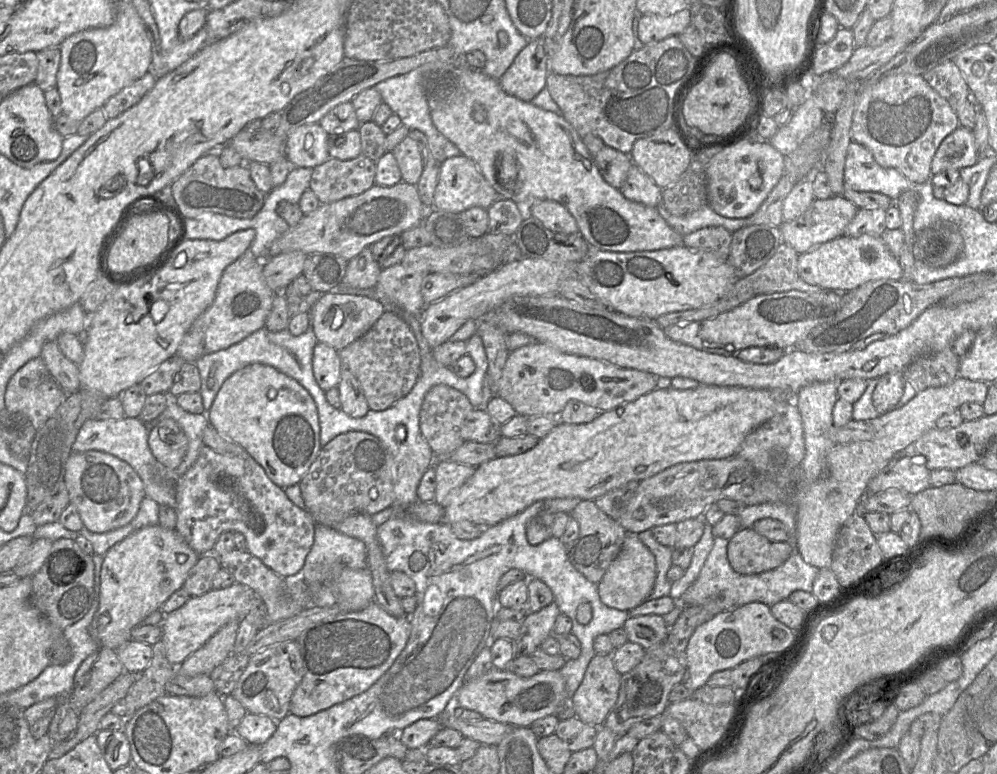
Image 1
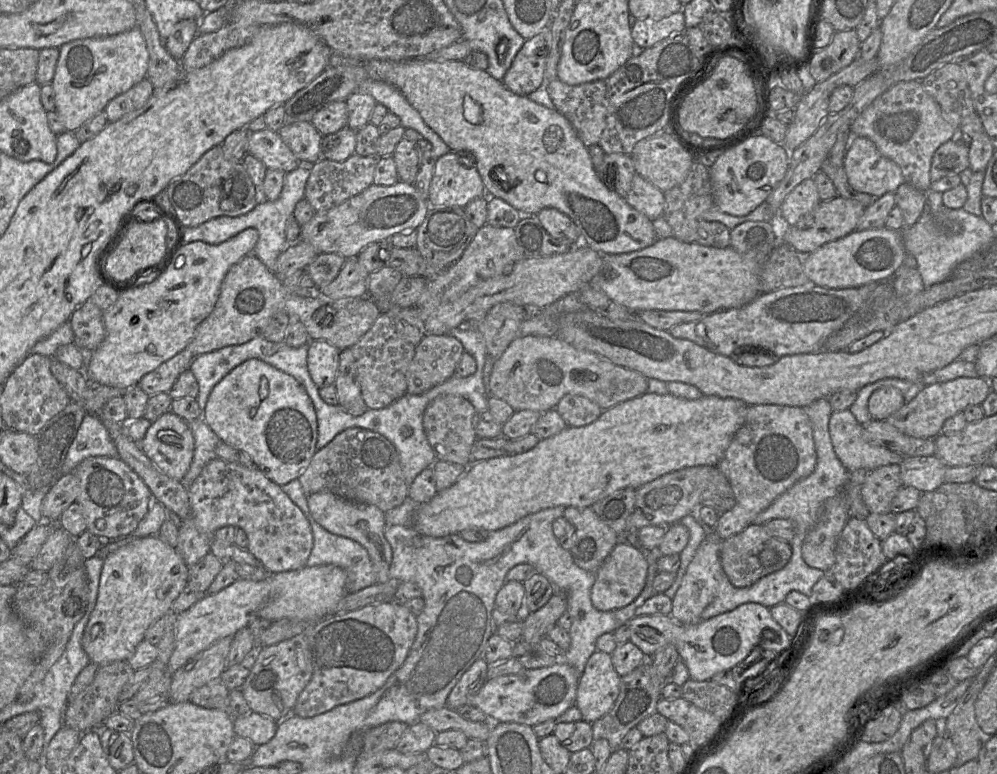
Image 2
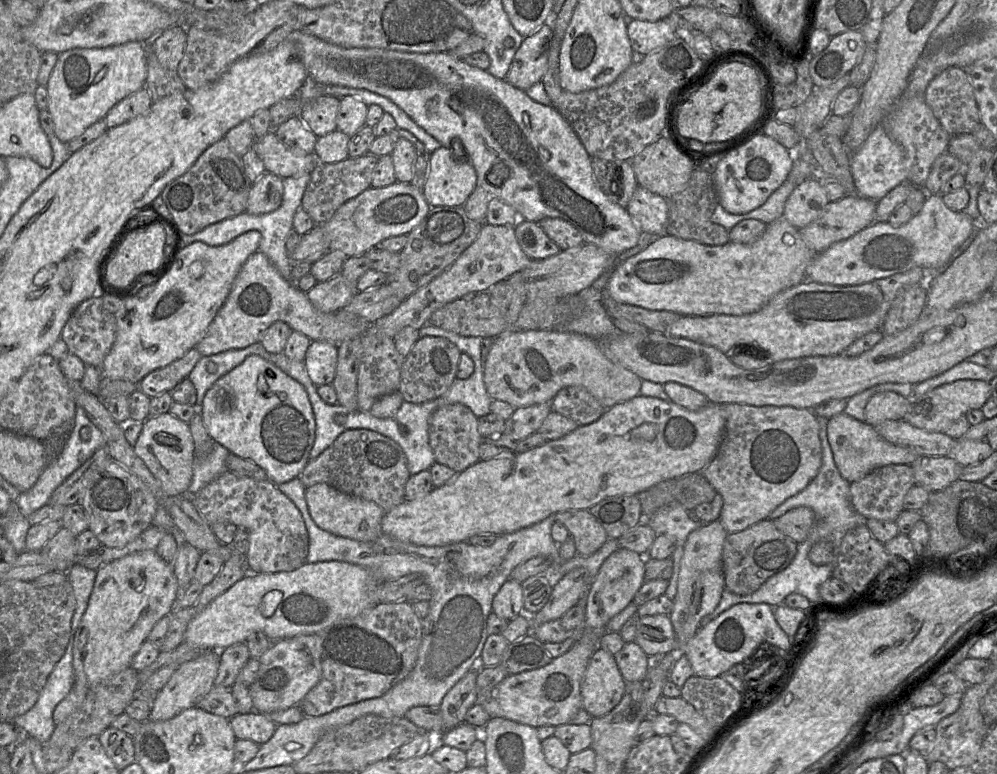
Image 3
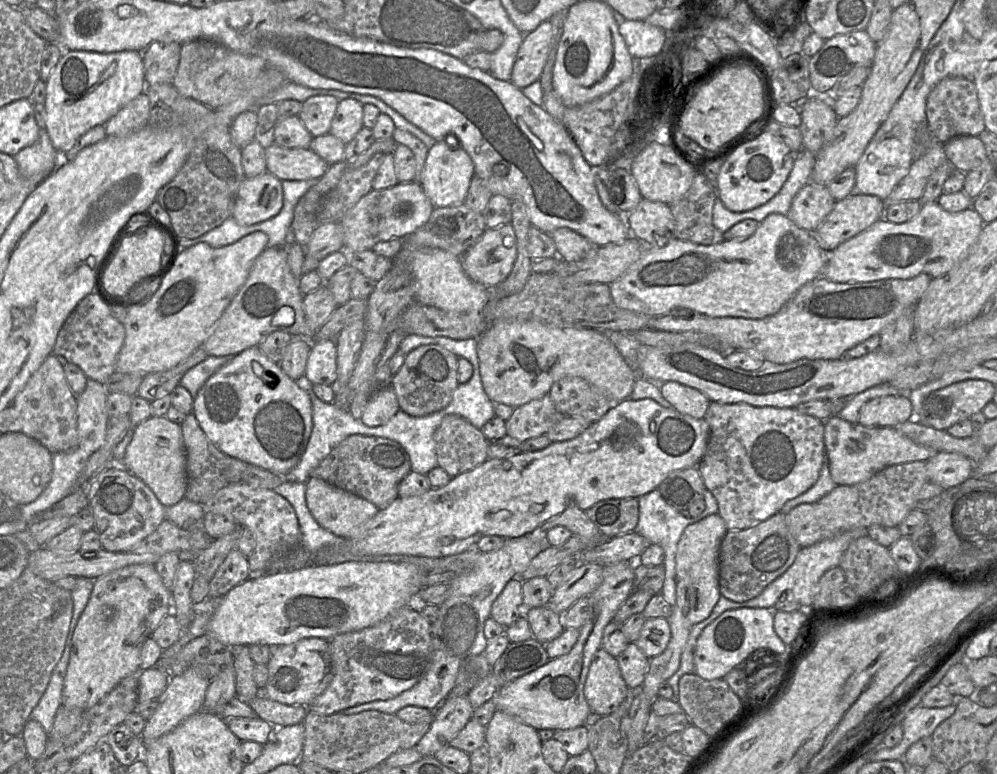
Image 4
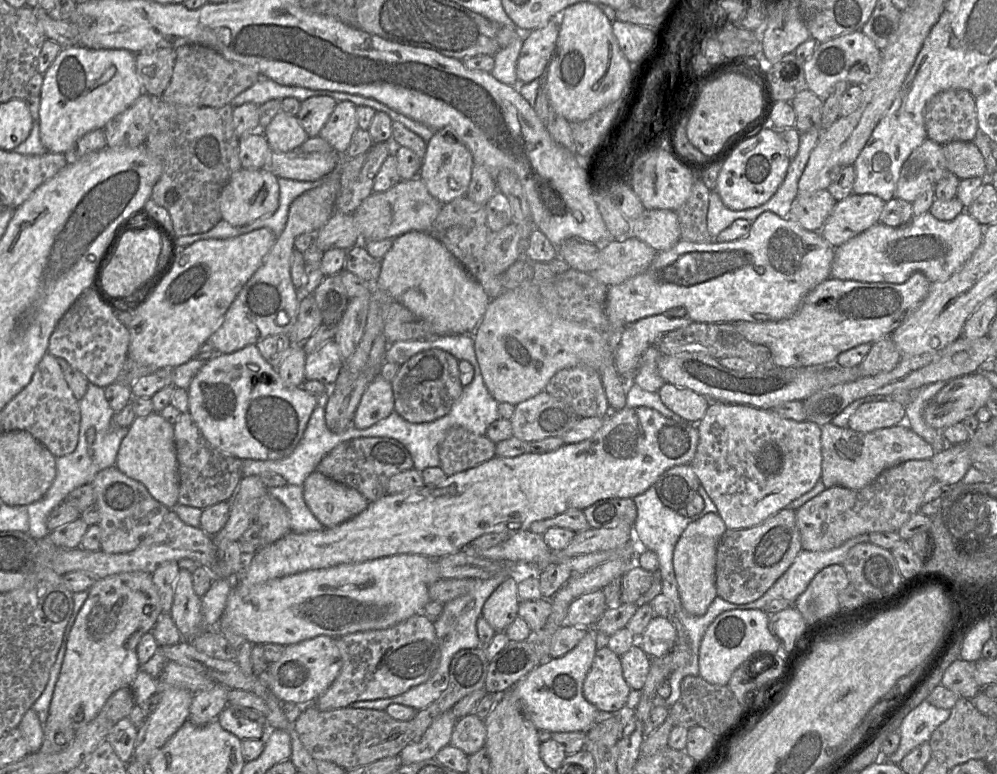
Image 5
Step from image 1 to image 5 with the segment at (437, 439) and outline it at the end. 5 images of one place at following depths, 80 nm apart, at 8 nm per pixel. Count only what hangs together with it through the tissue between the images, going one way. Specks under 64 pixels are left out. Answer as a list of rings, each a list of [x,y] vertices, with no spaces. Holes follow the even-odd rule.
[[[453,427],[438,449],[440,467],[447,476],[468,470],[496,456],[496,444],[487,436]]]

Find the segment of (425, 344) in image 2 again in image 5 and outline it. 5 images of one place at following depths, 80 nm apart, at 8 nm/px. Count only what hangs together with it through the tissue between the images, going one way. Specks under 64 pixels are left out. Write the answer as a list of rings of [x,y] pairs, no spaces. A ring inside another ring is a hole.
[[[441,349],[419,352],[400,366],[391,382],[394,412],[410,423],[426,423],[449,413],[462,394],[459,360]]]

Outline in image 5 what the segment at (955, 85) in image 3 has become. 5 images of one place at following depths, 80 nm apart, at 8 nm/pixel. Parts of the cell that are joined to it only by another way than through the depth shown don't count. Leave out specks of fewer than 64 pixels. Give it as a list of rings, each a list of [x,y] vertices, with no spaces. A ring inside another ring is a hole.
[[[968,90],[938,93],[926,105],[927,137],[940,145],[973,141],[979,128],[975,99]]]

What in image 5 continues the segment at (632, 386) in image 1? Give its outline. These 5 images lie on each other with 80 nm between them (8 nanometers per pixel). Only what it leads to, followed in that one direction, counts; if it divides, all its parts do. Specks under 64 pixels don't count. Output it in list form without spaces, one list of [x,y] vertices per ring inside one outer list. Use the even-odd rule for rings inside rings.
[[[532,278],[489,301],[473,340],[489,393],[498,403],[514,406],[544,391],[552,376],[561,369],[585,365],[599,371],[610,351],[604,332],[551,315],[542,306]]]

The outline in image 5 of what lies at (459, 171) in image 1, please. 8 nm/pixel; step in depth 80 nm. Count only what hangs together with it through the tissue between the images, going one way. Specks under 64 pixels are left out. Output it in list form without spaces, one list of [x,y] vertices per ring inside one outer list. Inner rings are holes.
[[[435,131],[431,139],[426,142],[426,152],[418,177],[436,200],[441,204],[446,204],[466,195],[473,165],[473,157],[462,142],[455,139],[448,131]]]

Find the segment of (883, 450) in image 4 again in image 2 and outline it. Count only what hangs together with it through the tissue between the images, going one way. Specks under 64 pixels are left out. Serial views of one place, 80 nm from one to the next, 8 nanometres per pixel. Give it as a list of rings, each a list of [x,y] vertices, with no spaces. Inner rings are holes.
[[[849,409],[831,413],[829,435],[836,456],[848,472],[859,469],[873,471],[881,466],[900,464],[904,459],[904,456],[897,452],[868,443],[863,437],[863,425],[856,420]]]

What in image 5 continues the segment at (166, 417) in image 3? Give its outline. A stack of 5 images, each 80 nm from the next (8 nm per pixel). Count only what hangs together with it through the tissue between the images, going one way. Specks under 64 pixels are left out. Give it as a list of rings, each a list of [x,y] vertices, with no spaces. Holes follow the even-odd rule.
[[[159,413],[136,417],[121,441],[115,467],[128,477],[142,483],[158,502],[173,508],[179,495],[179,472],[174,440],[174,427]]]

